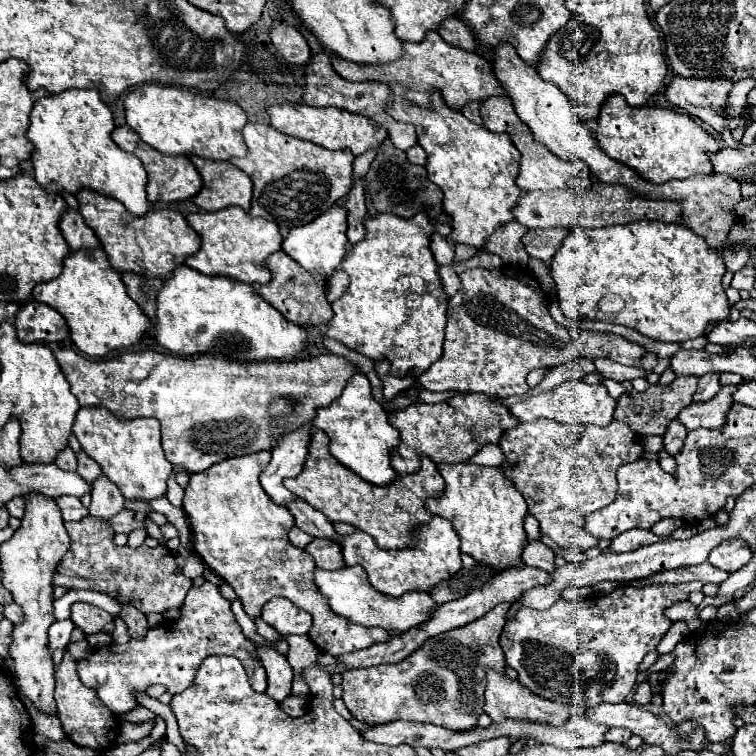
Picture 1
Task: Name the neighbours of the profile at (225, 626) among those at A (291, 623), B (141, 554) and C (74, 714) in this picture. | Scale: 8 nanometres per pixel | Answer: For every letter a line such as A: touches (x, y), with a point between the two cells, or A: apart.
A: apart
B: touches (186, 594)
C: touches (94, 691)

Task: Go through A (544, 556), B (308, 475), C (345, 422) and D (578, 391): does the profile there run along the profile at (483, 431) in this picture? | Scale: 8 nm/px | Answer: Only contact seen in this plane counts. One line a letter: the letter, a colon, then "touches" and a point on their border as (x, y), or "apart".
A: apart
B: touches (420, 464)
C: touches (396, 446)
D: touches (513, 415)

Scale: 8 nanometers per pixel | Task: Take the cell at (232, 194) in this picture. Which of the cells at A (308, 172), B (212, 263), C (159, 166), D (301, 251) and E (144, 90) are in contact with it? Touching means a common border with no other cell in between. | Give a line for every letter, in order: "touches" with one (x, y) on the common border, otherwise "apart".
A: touches (248, 177)
B: touches (226, 207)
C: touches (198, 173)
D: apart
E: touches (209, 157)

